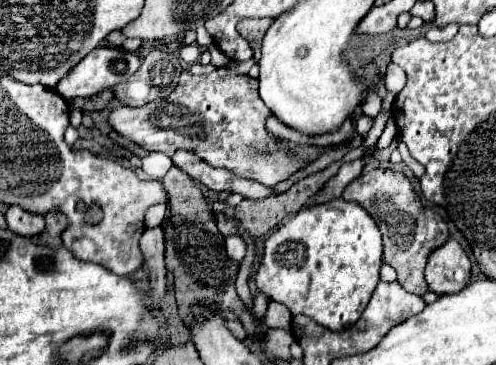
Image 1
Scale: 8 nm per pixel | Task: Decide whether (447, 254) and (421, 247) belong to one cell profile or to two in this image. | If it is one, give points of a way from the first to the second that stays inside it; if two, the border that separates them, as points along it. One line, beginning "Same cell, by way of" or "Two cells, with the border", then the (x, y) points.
Two cells, with the border (427, 290), (425, 268), (428, 257), (436, 249), (442, 247), (446, 241), (449, 241), (450, 238)

